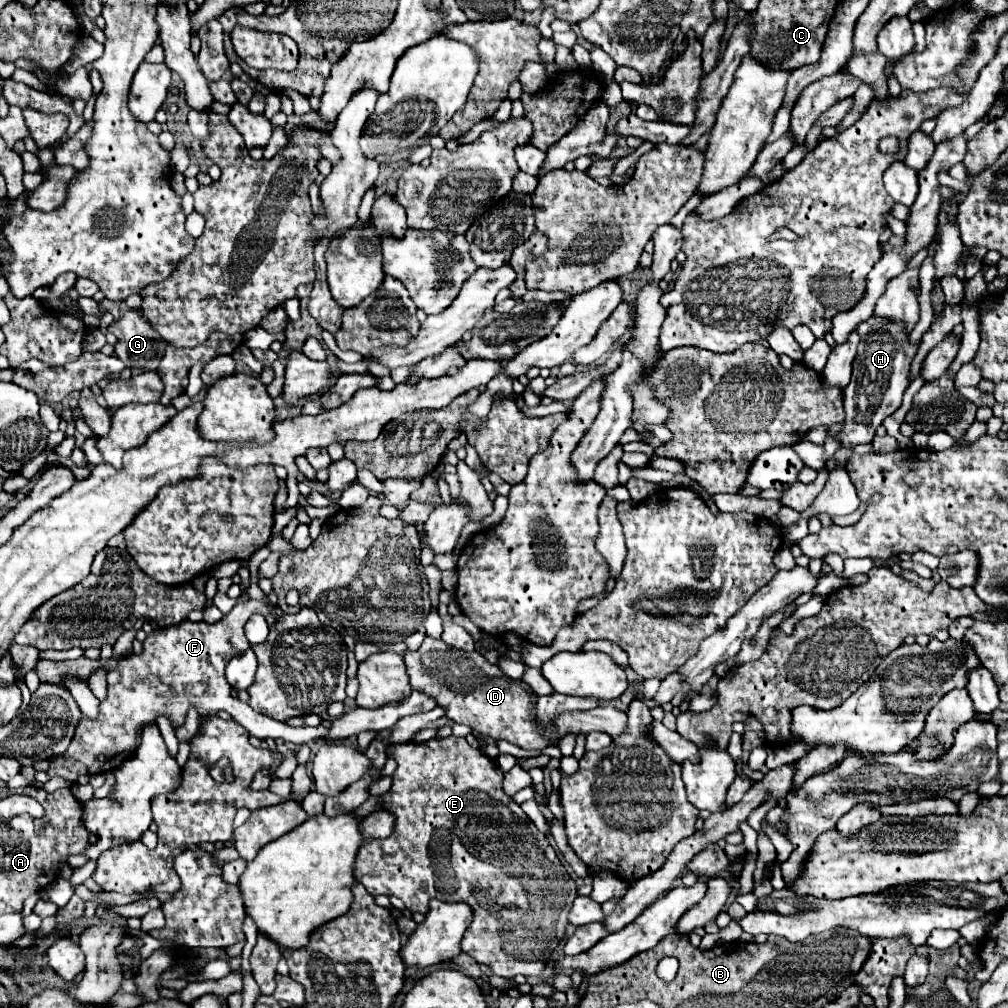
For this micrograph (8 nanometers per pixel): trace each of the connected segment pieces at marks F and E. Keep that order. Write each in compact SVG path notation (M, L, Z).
M245 600L237 602L235 608L215 624L185 620L179 626L153 630L151 634L147 634L141 654L127 654L123 658L109 658L109 660L91 660L87 656L67 662L39 660L35 670L43 684L57 684L65 688L63 678L67 674L89 682L89 676L93 672L105 670L109 690L107 698L99 704L99 714L95 718L81 716L67 752L63 756L51 758L47 774L61 776L65 780L71 780L71 784L75 784L81 774L103 774L115 770L117 766L121 766L125 758L129 758L135 752L137 748L135 736L141 724L155 722L157 716L167 716L173 728L179 728L183 726L187 710L191 706L197 708L199 716L217 714L219 710L225 710L233 716L233 720L245 726L251 736L257 736L259 740L283 738L285 742L293 744L311 744L319 740L323 734L327 734L323 726L291 728L285 722L275 722L263 714L253 712L247 704L231 696L231 686L225 678L225 666L233 656L243 654L247 648L251 648L243 628L247 620L253 614L259 614L263 608L265 608L263 602Z
M449 736L449 738L433 738L427 742L405 742L405 744L389 744L387 748L387 756L395 758L397 762L397 770L393 772L393 786L387 794L381 796L383 802L383 810L391 812L395 816L395 828L393 834L383 838L383 840L365 840L361 844L361 850L357 854L357 864L353 866L353 874L357 874L357 882L361 882L369 894L377 896L377 894L385 894L385 896L397 896L403 900L403 904L407 906L407 910L412 913L426 914L429 910L429 899L437 898L443 902L465 902L471 906L473 910L473 922L469 924L469 930L465 932L463 940L461 940L461 950L465 954L469 954L471 958L475 958L479 964L485 964L493 970L493 974L503 976L503 978L515 978L517 974L523 974L525 978L537 978L543 968L545 962L551 956L551 948L557 948L559 940L565 934L567 928L567 914L571 910L571 904L577 896L577 886L575 880L567 874L567 870L563 868L563 864L557 858L557 852L553 850L553 846L549 844L549 838L539 832L535 828L535 824L525 816L525 812L521 810L519 804L515 804L501 788L503 782L503 772L497 768L495 760L491 760L481 748L473 748L465 738L461 736Z

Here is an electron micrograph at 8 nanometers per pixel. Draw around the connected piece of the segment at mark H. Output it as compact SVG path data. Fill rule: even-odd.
M875 314L857 326L861 342L857 346L857 358L853 360L853 376L843 390L845 422L843 430L835 434L839 448L855 448L857 444L871 444L881 422L891 416L899 406L905 390L909 388L911 362L917 354L917 346L909 342L909 334L897 326L897 322L885 322Z

